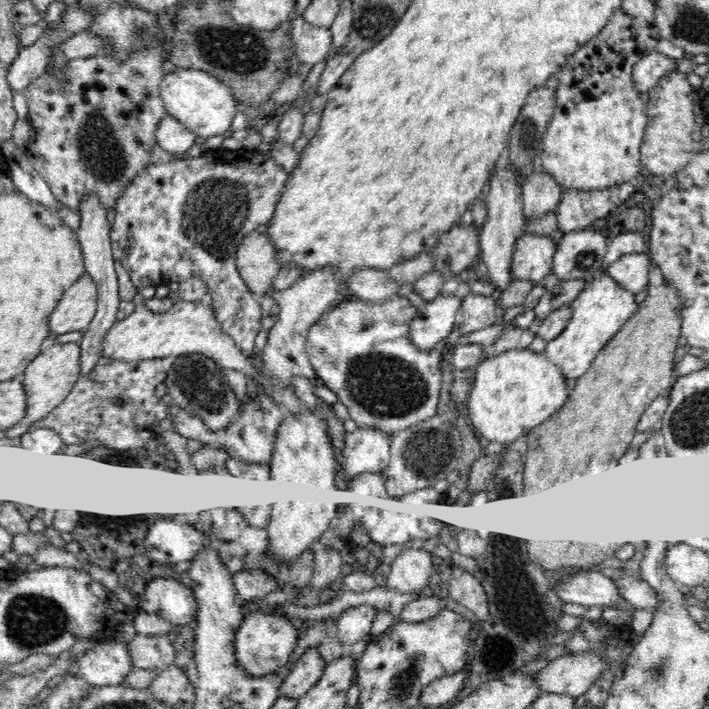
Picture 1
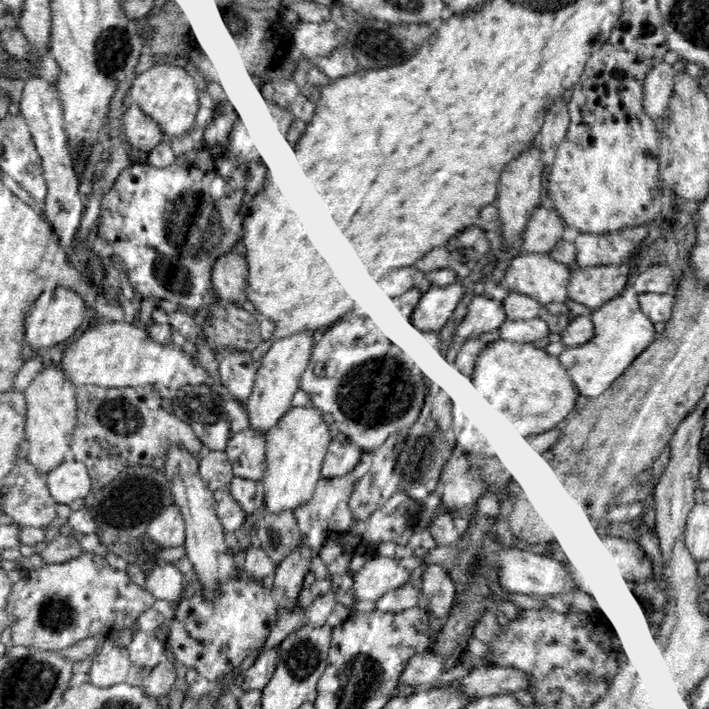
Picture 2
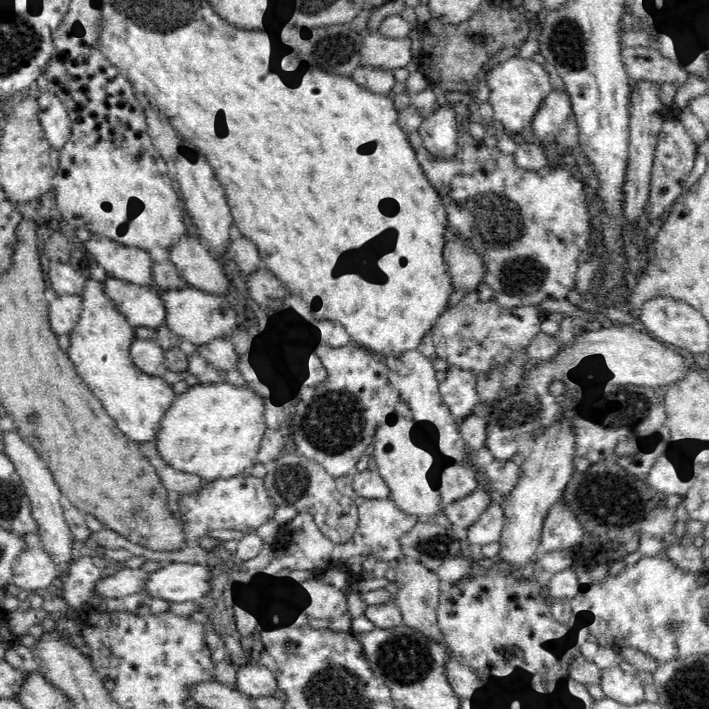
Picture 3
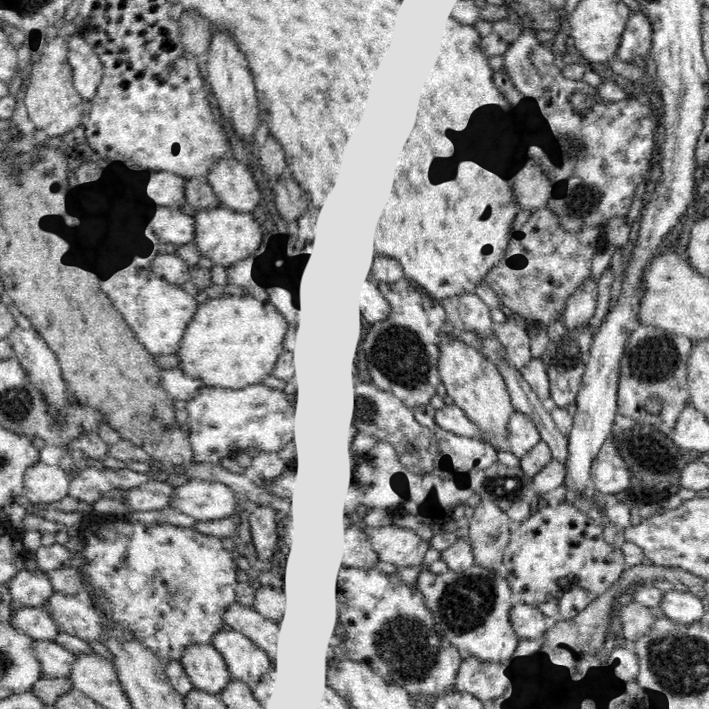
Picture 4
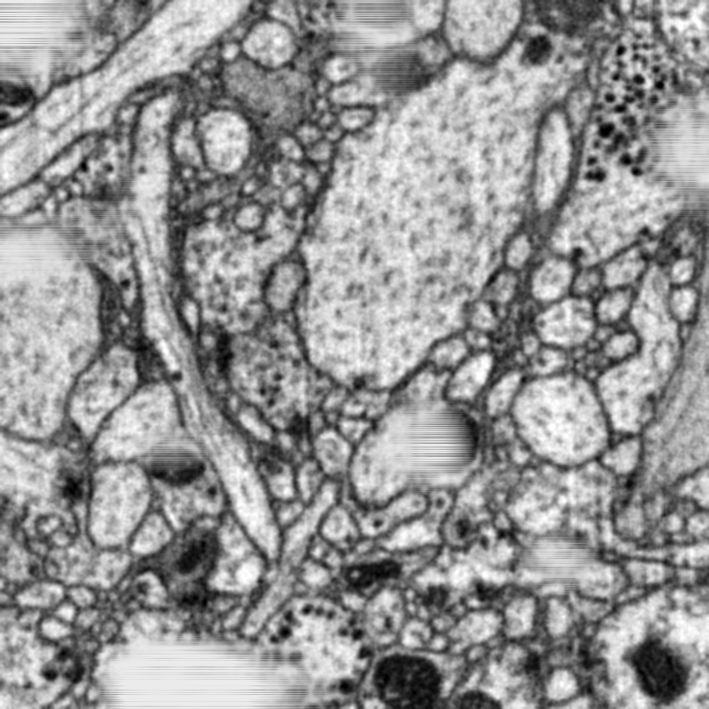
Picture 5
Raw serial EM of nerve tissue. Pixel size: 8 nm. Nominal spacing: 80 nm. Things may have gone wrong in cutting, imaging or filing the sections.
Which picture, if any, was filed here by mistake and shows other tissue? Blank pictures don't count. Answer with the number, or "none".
none

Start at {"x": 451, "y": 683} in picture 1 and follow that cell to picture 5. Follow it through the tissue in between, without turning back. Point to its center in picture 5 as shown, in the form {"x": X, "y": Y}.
{"x": 560, "y": 685}

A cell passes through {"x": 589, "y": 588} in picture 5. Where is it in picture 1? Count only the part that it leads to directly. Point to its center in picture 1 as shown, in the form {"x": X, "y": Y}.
{"x": 596, "y": 589}

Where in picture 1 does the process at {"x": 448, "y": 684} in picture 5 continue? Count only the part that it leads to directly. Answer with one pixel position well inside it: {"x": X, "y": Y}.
{"x": 319, "y": 707}

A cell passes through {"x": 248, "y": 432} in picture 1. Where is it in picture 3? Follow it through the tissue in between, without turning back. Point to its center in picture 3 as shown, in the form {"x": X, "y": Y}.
{"x": 459, "y": 481}

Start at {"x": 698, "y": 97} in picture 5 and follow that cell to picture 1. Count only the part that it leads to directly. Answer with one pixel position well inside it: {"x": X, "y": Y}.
{"x": 668, "y": 145}

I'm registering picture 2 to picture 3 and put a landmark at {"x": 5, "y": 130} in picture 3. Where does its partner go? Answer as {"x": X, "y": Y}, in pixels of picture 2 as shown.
{"x": 701, "y": 103}

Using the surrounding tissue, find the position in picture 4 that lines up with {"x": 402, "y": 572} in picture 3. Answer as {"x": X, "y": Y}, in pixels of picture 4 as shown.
{"x": 476, "y": 513}

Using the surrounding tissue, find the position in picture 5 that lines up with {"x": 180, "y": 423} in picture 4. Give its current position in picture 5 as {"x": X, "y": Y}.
{"x": 622, "y": 500}

